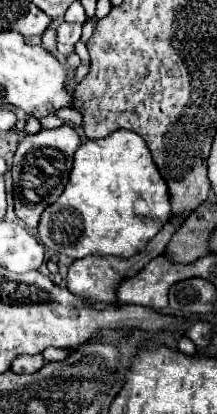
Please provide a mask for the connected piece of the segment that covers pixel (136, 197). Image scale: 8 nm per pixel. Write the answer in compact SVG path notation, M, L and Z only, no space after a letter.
M116 130L106 138L84 142L76 154L62 196L50 204L38 224L40 242L74 260L86 256L130 258L162 230L170 216L166 182L152 162L142 136Z

